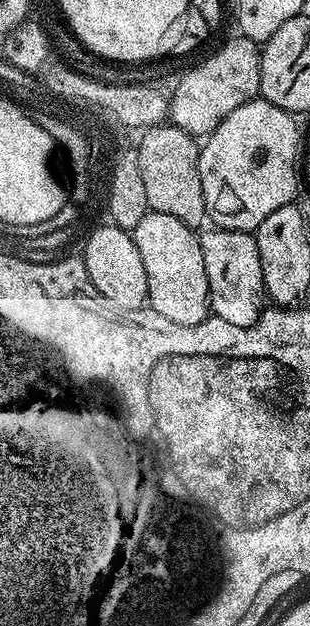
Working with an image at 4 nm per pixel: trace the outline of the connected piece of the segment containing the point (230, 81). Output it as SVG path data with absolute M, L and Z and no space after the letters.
M236 37L237 39L229 39L214 55L209 55L199 65L193 65L188 68L193 77L195 77L195 85L187 83L187 93L191 101L187 101L187 109L183 105L183 109L179 111L171 111L171 121L179 121L183 125L187 125L185 132L194 137L208 137L211 132L216 129L223 121L223 117L227 117L227 113L235 113L235 109L239 109L239 105L243 105L248 99L258 98L261 90L261 47L254 43L253 40L244 37Z

